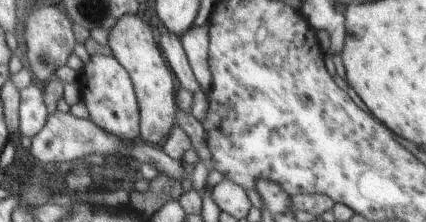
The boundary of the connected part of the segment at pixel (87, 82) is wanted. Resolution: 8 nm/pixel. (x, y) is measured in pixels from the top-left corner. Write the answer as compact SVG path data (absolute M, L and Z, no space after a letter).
M102 54L90 56L90 60L83 64L78 80L81 92L81 101L86 106L90 121L98 128L120 138L120 142L134 143L140 140L140 106L136 92L124 66L114 58Z

